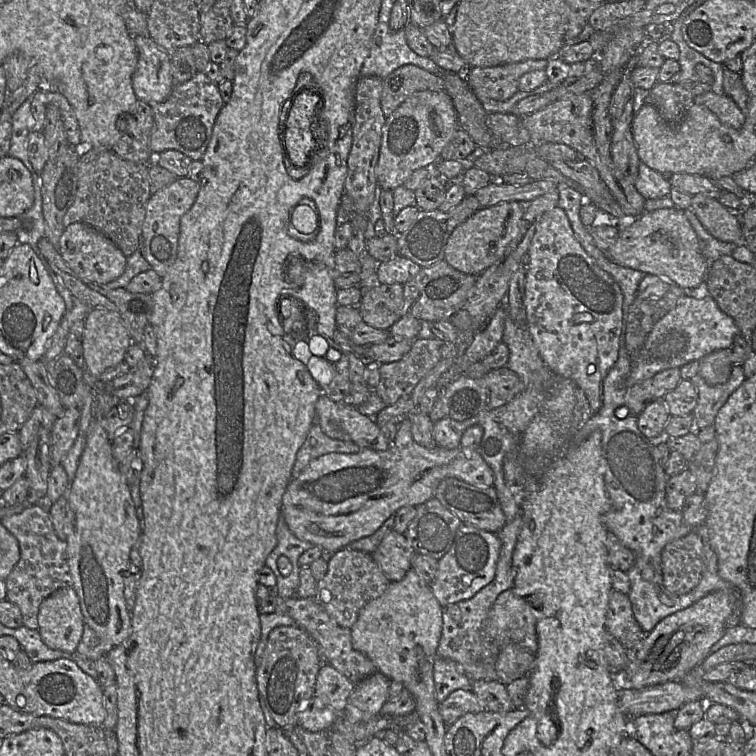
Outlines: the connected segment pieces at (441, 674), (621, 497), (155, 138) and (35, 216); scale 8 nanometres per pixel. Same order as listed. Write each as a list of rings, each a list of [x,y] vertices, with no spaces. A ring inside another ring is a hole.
[[[436,657],[434,662],[434,683],[439,703],[446,700],[456,690],[471,691],[472,681],[461,667],[452,660]]]
[[[622,339],[617,361],[602,381],[602,406],[599,411],[574,434],[570,444],[582,442],[596,430],[600,431],[602,434],[602,473],[610,500],[610,509],[603,516],[603,523],[608,531],[612,532],[625,547],[629,548],[635,554],[635,563],[626,572],[631,586],[629,598],[635,619],[642,629],[648,633],[653,630],[656,624],[663,618],[691,606],[707,594],[713,591],[734,587],[718,575],[717,556],[713,549],[710,556],[708,556],[707,553],[704,554],[705,570],[699,583],[690,592],[678,596],[670,593],[663,584],[661,554],[664,547],[668,543],[687,535],[693,528],[684,521],[682,511],[674,511],[667,505],[666,483],[668,476],[657,459],[656,444],[657,440],[660,439],[649,439],[640,432],[637,424],[638,416],[629,413],[624,419],[619,419],[615,415],[616,410],[625,405],[625,394],[628,389],[625,380],[629,375],[630,369],[631,358]]]
[[[197,72],[185,83],[175,84],[164,102],[151,107],[155,120],[149,142],[151,151],[160,154],[166,150],[176,150],[192,161],[201,160],[211,139],[215,120],[224,104],[218,85],[204,72]]]
[[[31,173],[34,185],[34,203],[22,216],[22,227],[16,231],[18,242],[29,244],[35,253],[39,254],[38,242],[46,237],[46,223],[42,212],[40,173]]]

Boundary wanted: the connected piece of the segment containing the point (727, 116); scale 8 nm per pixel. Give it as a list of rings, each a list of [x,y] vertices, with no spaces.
[[[707,91],[695,96],[694,103],[708,108],[723,125],[729,128],[740,129],[744,124],[744,113],[726,94],[718,95]]]

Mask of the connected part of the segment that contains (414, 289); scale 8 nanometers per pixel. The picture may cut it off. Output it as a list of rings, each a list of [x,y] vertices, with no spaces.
[[[444,259],[432,266],[423,267],[414,278],[403,285],[402,316],[412,315],[428,322],[449,320],[453,314],[462,309],[476,279],[477,275],[460,272]]]

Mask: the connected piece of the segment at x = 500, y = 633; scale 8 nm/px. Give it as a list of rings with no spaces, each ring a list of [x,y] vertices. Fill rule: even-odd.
[[[506,590],[494,601],[487,618],[482,624],[480,630],[482,641],[490,648],[495,658],[497,658],[501,650],[510,643],[518,644],[527,652],[536,655],[538,651],[536,623],[536,609],[524,598],[516,595],[512,590]]]

